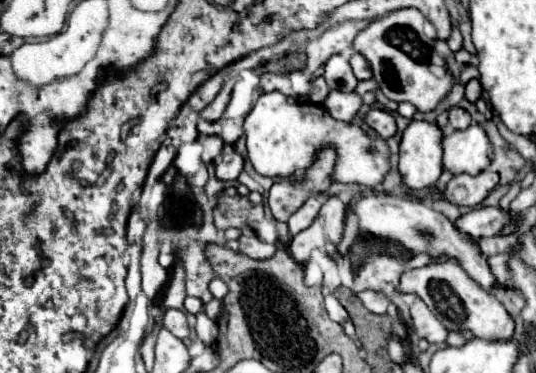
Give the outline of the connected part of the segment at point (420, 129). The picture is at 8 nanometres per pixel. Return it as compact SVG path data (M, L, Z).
M411 121L399 145L399 171L411 189L427 189L441 177L443 131L437 123Z

